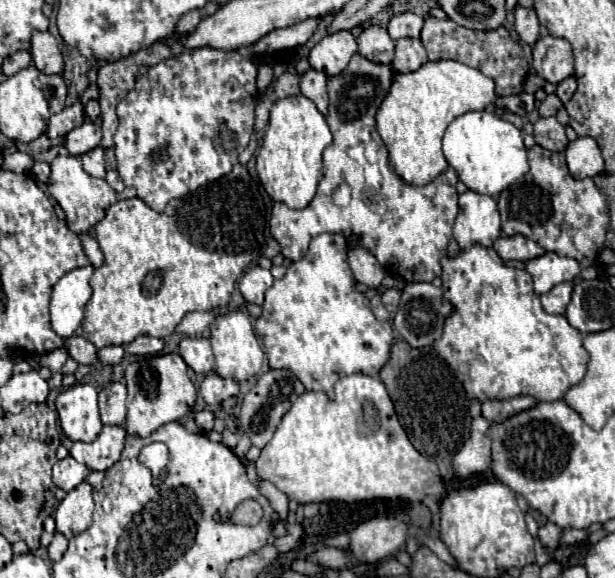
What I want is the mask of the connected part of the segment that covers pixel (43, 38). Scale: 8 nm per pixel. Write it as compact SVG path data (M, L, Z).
M34 32L30 48L34 66L44 74L62 74L64 60L58 50L58 44L50 32Z

